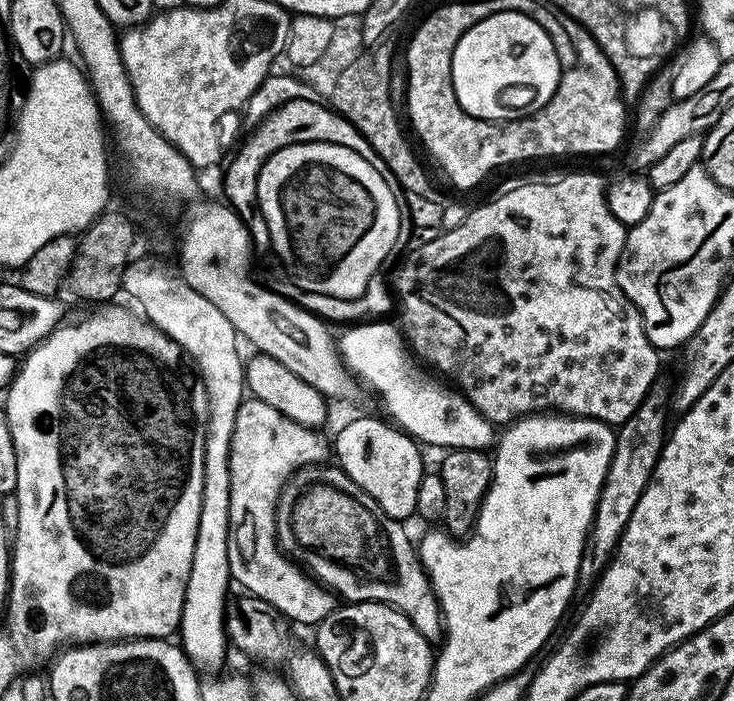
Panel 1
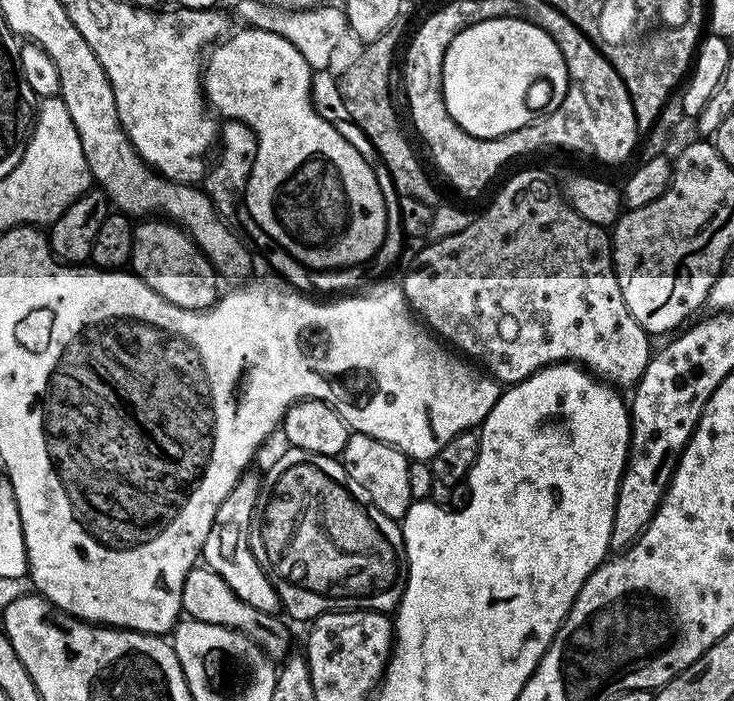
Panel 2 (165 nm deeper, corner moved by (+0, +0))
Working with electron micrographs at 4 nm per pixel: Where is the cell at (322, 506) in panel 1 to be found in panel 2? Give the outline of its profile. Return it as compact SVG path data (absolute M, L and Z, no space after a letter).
M291 446L285 447L285 452L273 462L268 468L268 473L263 473L260 482L260 493L256 499L256 508L252 512L250 522L250 550L254 550L254 558L262 566L262 570L270 578L270 582L276 588L276 593L280 595L280 603L283 611L288 611L296 620L311 622L324 612L334 612L337 610L364 610L369 612L391 613L400 605L400 599L404 593L404 587L408 581L408 559L404 549L404 533L401 525L395 520L391 520L378 506L372 504L370 494L346 474L343 463L339 459L323 456L322 454L310 454L301 448Z

